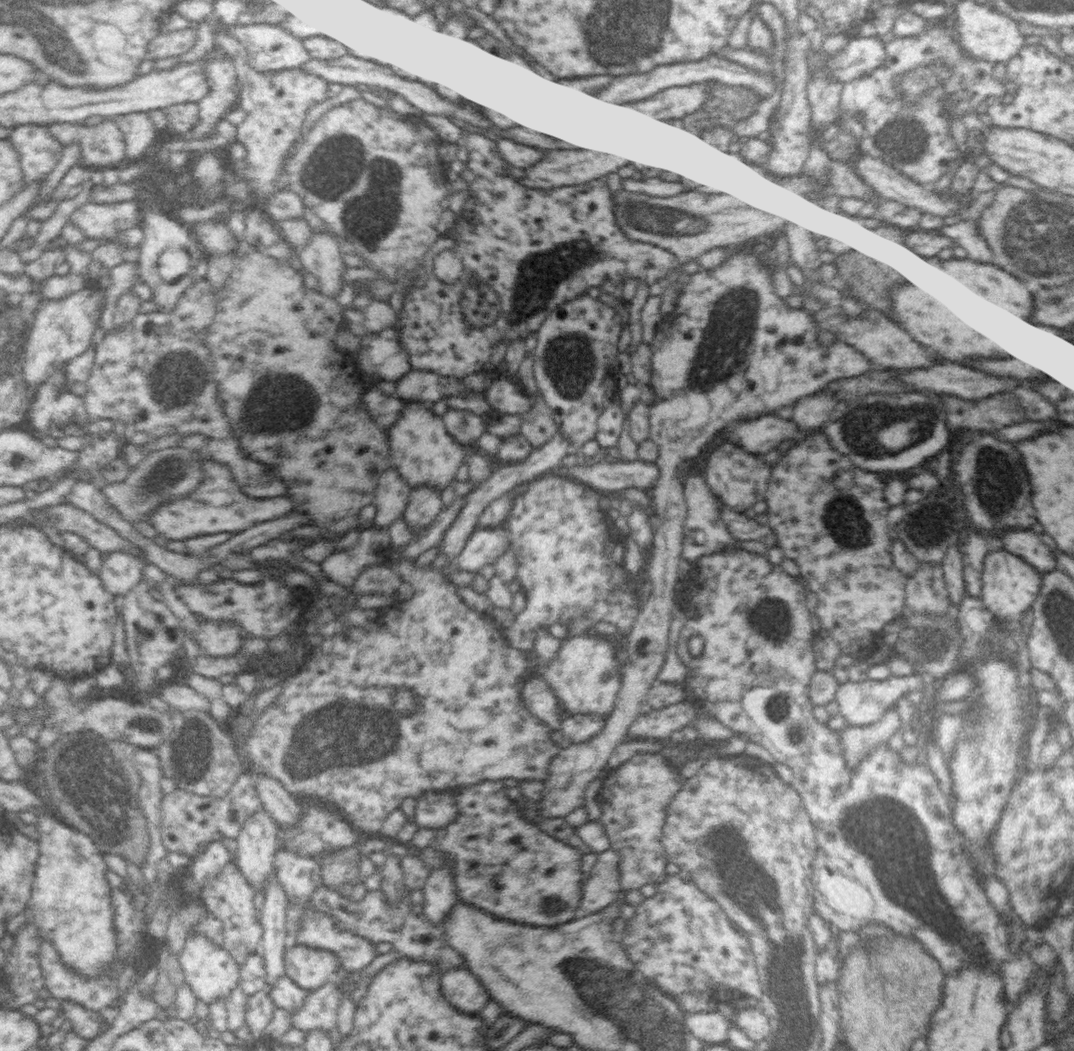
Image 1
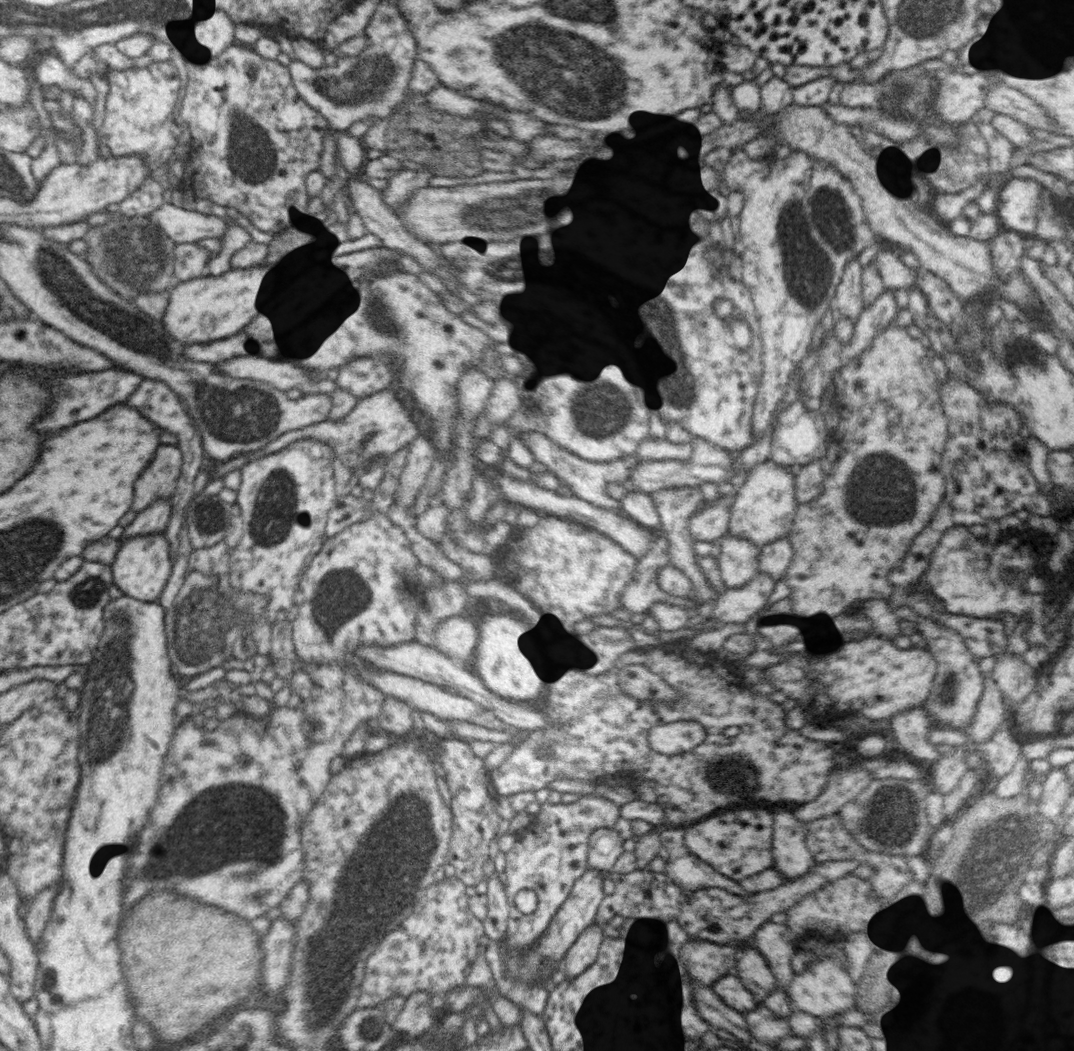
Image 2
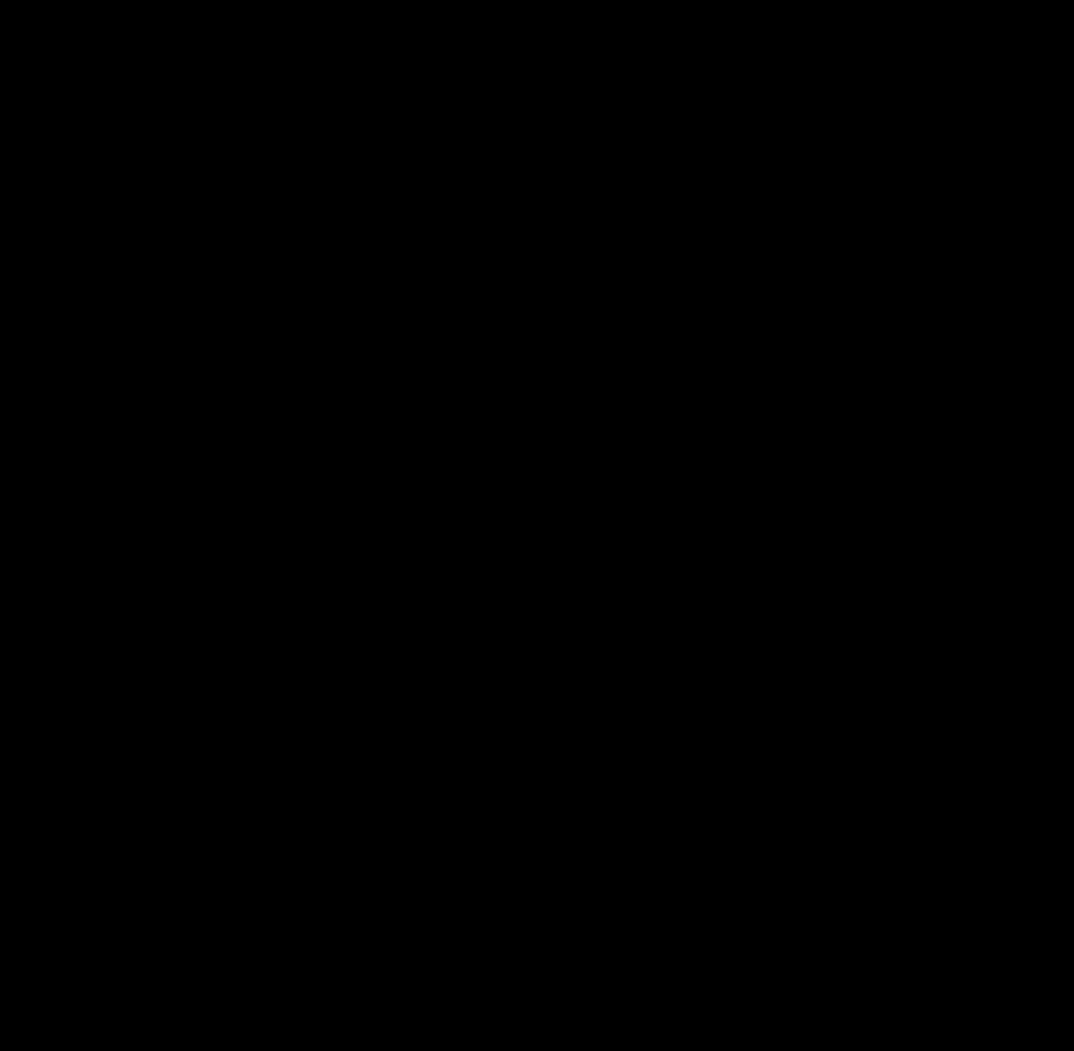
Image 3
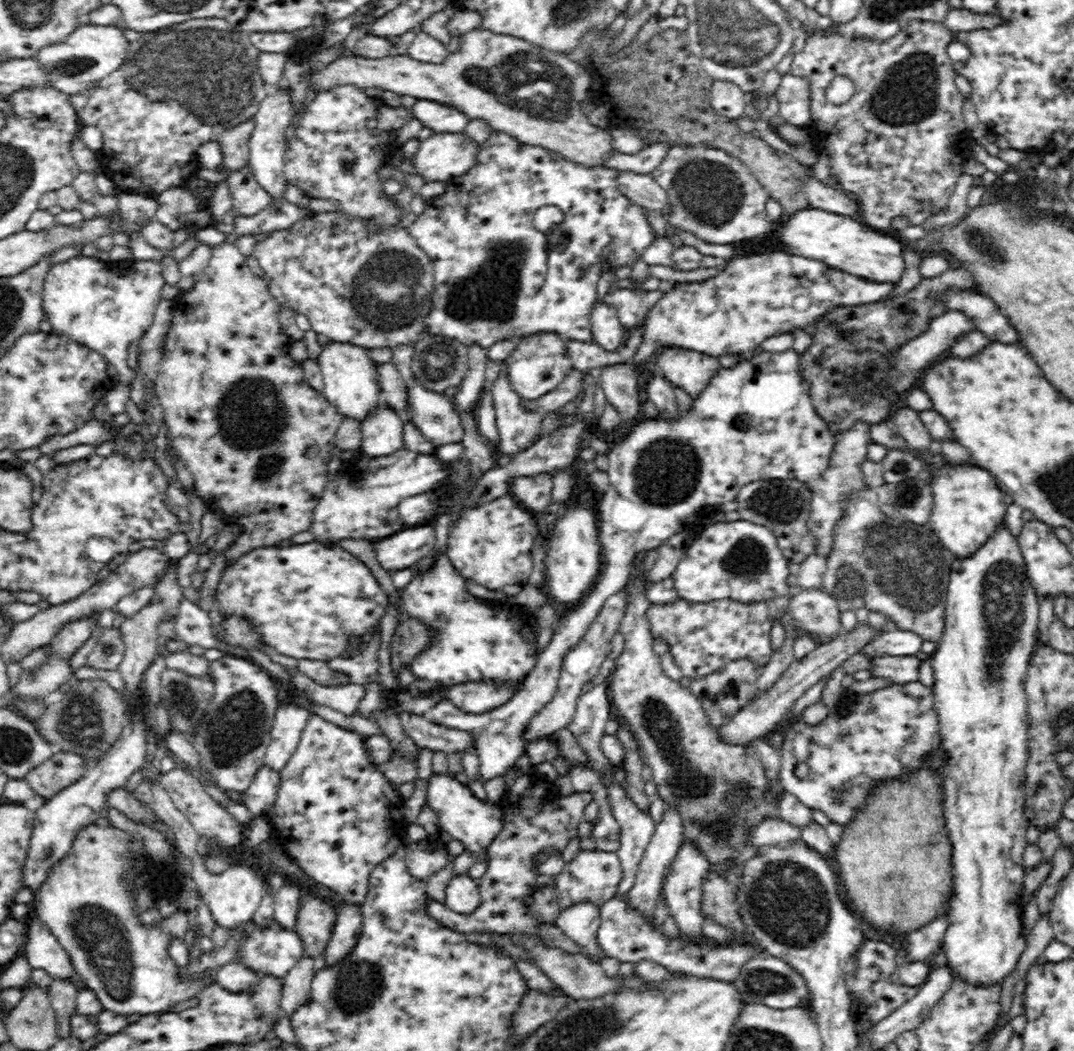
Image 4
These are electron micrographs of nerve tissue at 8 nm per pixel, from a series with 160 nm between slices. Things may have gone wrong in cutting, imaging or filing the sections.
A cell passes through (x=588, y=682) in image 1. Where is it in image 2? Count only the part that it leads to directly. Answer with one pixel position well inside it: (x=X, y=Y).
(x=511, y=666)

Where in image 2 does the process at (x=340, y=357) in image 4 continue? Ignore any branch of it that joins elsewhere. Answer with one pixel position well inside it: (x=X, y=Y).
(x=765, y=507)

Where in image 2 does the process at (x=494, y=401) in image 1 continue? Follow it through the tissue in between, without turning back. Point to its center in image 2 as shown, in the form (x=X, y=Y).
(x=587, y=479)

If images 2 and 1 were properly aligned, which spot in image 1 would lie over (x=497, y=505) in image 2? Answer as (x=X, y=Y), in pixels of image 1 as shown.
(x=623, y=493)

